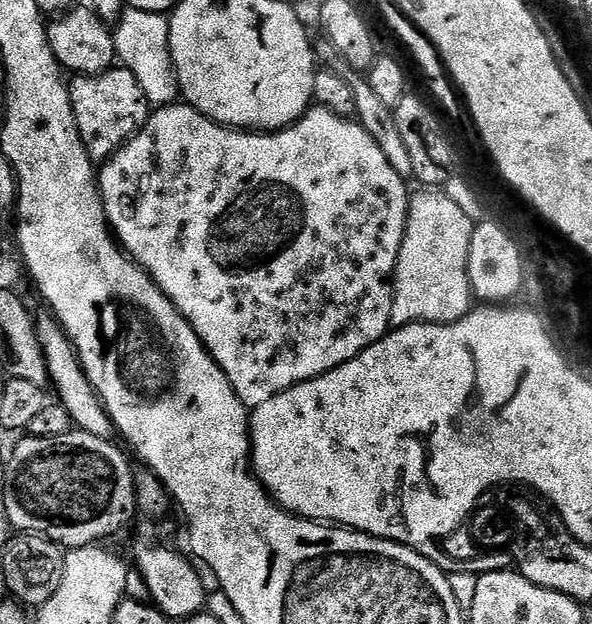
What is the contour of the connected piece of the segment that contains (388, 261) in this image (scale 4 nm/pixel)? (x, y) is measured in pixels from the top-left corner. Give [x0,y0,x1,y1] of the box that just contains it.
[96,102,412,409]

